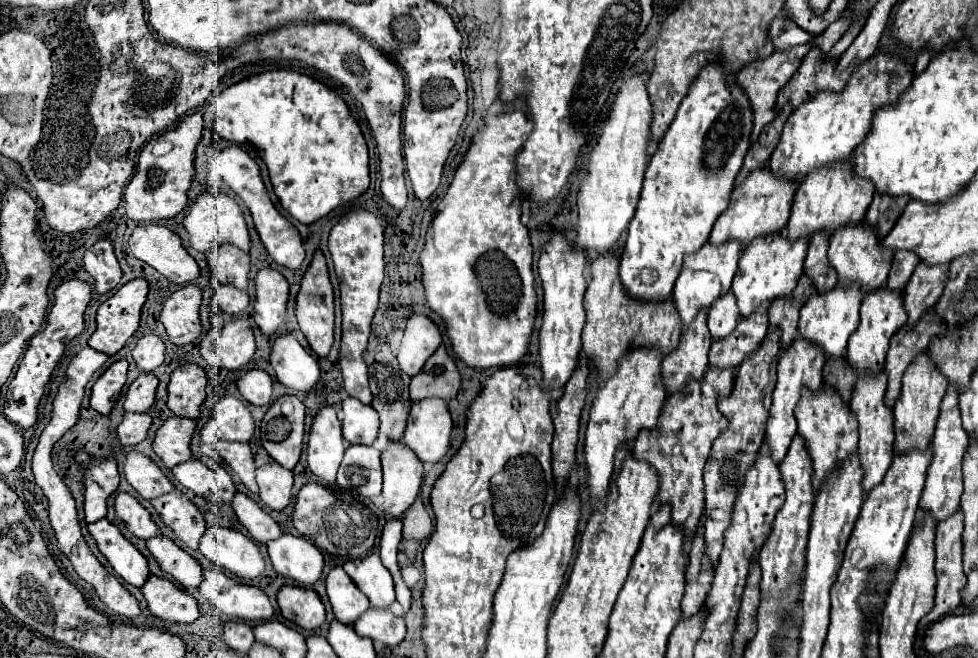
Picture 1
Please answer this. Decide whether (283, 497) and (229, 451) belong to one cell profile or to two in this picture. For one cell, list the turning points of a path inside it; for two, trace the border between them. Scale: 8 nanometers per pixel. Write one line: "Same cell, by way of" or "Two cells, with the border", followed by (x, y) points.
Two cells, with the border (256, 467), (255, 478), (259, 487), (258, 494)

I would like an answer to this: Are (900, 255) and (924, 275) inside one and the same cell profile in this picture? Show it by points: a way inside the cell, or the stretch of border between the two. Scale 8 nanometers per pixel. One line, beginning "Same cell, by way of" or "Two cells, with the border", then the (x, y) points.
Two cells, with the border (904, 291), (909, 278), (913, 275), (920, 261)

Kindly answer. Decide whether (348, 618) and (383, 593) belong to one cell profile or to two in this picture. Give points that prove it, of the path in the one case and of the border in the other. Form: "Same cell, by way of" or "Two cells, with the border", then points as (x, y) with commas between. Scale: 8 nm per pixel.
Two cells, with the border (341, 563), (348, 577), (351, 577), (351, 580), (355, 582), (356, 589), (359, 589), (360, 593), (367, 596), (370, 607)

